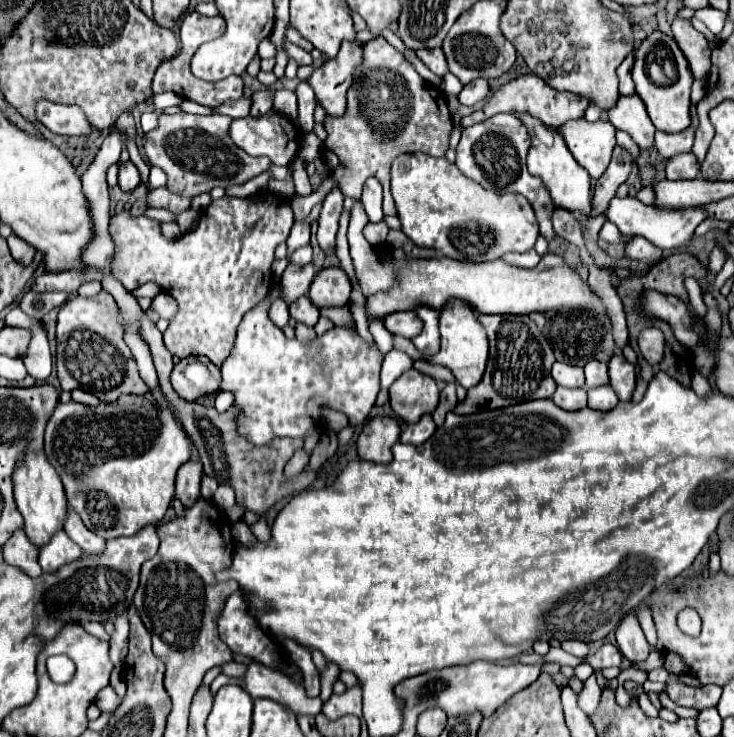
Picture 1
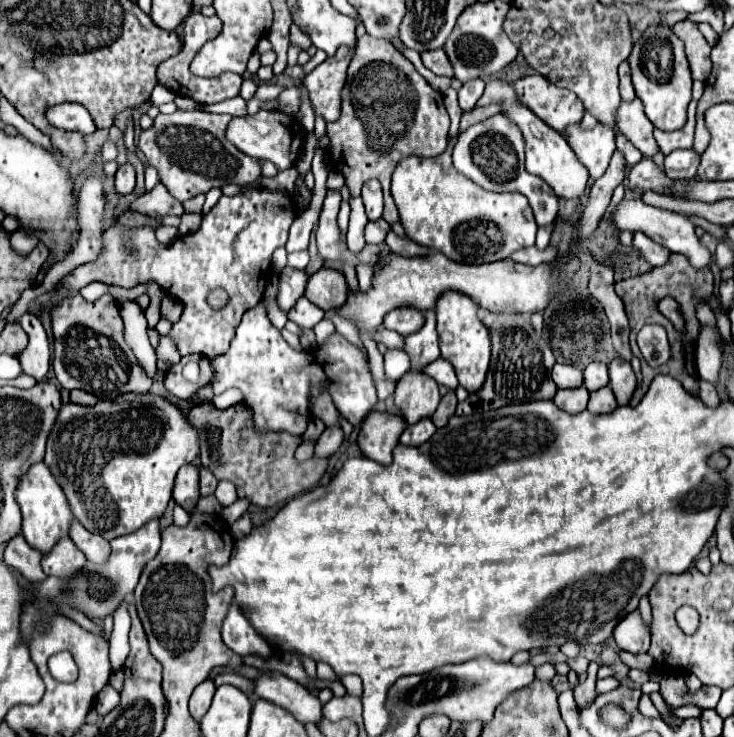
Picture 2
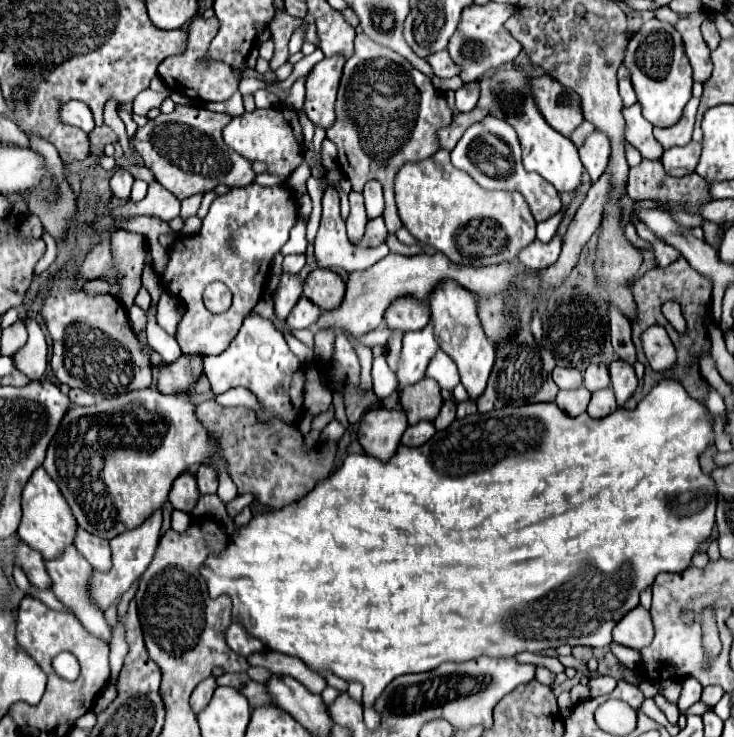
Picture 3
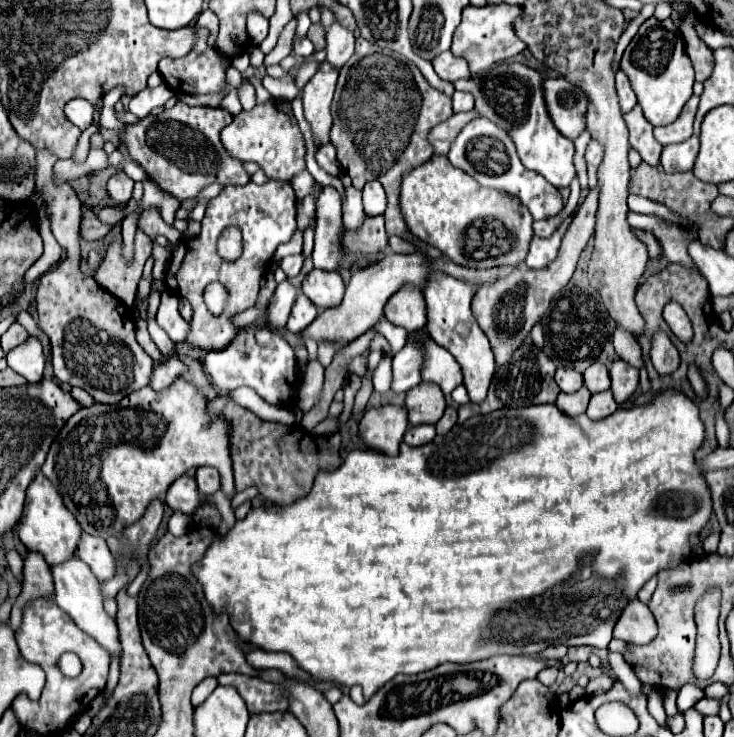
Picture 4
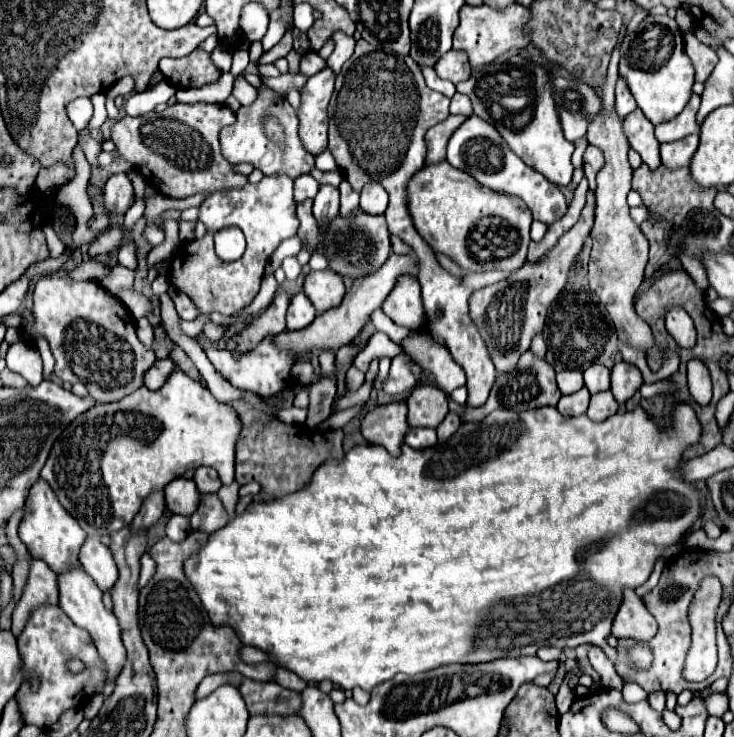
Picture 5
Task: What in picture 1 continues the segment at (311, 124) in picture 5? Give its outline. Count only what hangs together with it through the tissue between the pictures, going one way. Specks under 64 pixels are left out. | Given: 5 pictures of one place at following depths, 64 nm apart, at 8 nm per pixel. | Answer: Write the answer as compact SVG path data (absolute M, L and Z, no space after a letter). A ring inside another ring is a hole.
M344 42L336 58L318 66L308 84L316 94L316 102L328 116L342 116L346 110L346 92L352 86L352 72L362 62L362 46L358 42Z

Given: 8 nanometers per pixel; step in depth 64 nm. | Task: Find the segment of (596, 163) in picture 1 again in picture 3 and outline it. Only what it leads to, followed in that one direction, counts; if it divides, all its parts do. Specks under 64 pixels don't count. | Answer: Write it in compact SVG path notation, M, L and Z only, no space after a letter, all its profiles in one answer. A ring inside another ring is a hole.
M592 132L578 152L580 152L580 160L582 160L584 168L588 170L592 182L596 182L604 174L604 168L608 164L608 156L610 156L610 142L608 142L606 134Z

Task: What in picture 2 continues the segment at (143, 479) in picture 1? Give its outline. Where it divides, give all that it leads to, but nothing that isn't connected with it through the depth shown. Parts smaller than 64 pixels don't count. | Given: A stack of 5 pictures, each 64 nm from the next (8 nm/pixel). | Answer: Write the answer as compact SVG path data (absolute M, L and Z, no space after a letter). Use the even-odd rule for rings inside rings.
M148 394L138 400L130 400L130 396L120 396L118 400L100 400L94 408L78 406L72 402L64 404L48 438L44 464L62 486L74 518L86 530L112 540L138 530L148 520L160 518L172 498L176 472L180 470L180 466L196 460L198 454L198 432L188 424L188 418L182 414L182 410L168 398ZM80 470L88 470L88 474L100 474L100 478L86 480L90 484L82 488L84 484L80 484Z

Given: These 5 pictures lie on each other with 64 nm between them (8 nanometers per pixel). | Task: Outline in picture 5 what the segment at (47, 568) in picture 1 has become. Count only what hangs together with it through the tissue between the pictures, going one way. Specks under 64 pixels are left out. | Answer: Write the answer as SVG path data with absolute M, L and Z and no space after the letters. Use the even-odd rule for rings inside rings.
M72 568L70 572L64 572L58 576L58 588L60 588L60 608L72 618L72 622L84 630L90 632L98 654L102 658L104 670L106 670L106 678L102 684L96 686L94 694L102 694L104 686L112 680L116 680L116 676L120 674L120 668L124 668L124 660L126 660L126 650L124 644L120 640L120 626L116 616L104 608L102 604L102 590L94 584L94 580L84 572L84 568Z

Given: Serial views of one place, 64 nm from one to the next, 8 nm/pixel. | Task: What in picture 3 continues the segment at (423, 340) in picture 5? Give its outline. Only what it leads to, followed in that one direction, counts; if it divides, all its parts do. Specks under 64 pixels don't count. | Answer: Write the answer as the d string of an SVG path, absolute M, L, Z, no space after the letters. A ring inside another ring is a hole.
M438 350L436 356L432 356L432 360L430 360L428 368L426 368L426 376L434 378L440 384L440 388L448 390L448 392L456 384L460 384L460 376L458 376L458 368L456 368L454 360L442 350Z

